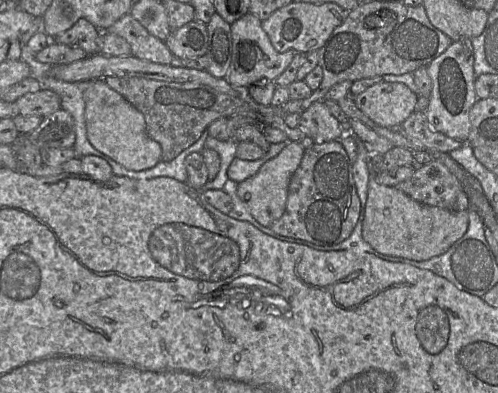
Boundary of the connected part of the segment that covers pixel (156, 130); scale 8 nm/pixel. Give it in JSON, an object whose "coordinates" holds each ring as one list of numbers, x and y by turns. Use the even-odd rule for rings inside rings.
{"coordinates":[[105,77,104,82,140,111,145,119,146,132,162,149,161,161,169,162,189,148,208,126,217,119,243,115,282,130,289,141,301,142,307,137,300,127,291,128,284,116,262,116,254,112,239,96,231,96,199,82,172,82,141,77]]}

